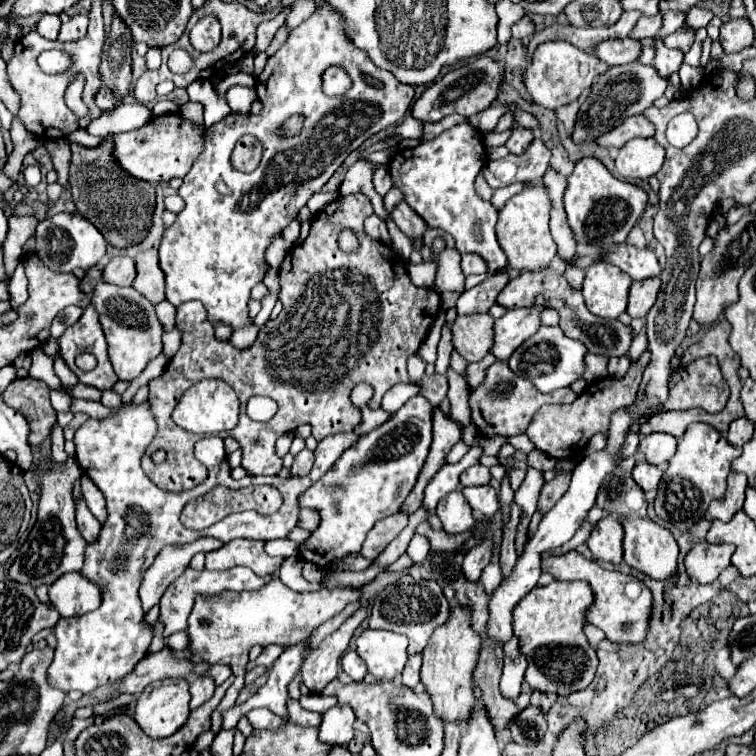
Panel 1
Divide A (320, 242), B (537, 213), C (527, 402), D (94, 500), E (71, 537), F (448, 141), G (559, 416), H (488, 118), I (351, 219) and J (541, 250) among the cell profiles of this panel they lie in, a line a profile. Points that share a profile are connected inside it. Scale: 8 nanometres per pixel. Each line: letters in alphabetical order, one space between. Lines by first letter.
A I
B J
C
D
E
F
G
H

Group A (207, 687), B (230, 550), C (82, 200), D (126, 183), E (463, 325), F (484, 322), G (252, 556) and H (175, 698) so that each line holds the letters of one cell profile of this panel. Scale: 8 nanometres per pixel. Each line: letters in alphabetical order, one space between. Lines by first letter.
A
B G
C D
E F
H

